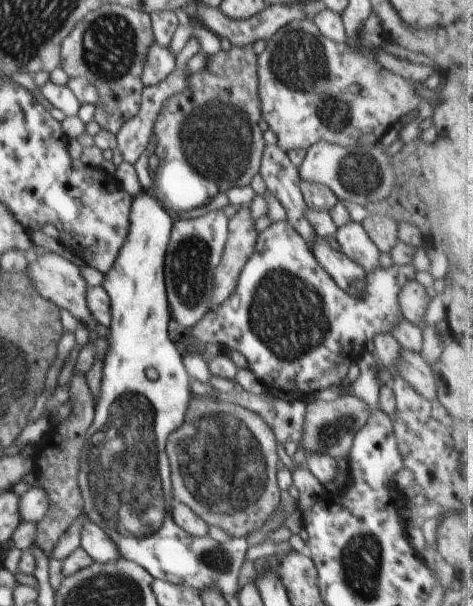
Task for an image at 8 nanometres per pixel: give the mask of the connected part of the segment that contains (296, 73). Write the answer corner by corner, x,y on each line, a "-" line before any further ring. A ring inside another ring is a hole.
305,18
301,21
291,21
288,25
281,27
271,39
267,41
267,47
258,57
258,93
262,102
262,119
269,124
269,129
273,130
278,140
278,147
285,152
295,149
309,150
314,144
321,141
341,146
367,146
370,144
378,144
382,137
389,131
393,125
397,124
401,117
415,111
416,108
424,108
425,102
417,96
415,85
421,84
406,80
401,75
391,73
379,61
371,61
369,57
365,57
359,50
347,47
346,42
335,42
324,37
315,23
311,19

